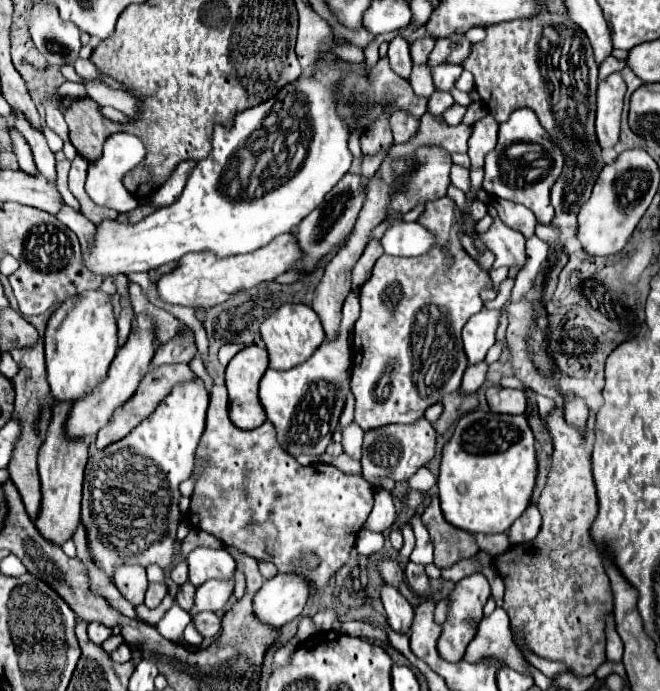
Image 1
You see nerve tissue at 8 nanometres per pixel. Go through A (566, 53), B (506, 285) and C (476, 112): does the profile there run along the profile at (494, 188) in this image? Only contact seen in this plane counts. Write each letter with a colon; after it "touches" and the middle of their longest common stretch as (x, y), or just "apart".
A: touches (557, 147)
B: apart
C: apart

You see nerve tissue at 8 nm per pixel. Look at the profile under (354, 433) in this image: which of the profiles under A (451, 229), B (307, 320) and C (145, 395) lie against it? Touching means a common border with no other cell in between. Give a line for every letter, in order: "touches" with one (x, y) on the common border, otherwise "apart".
A: touches (359, 425)
B: apart
C: apart

